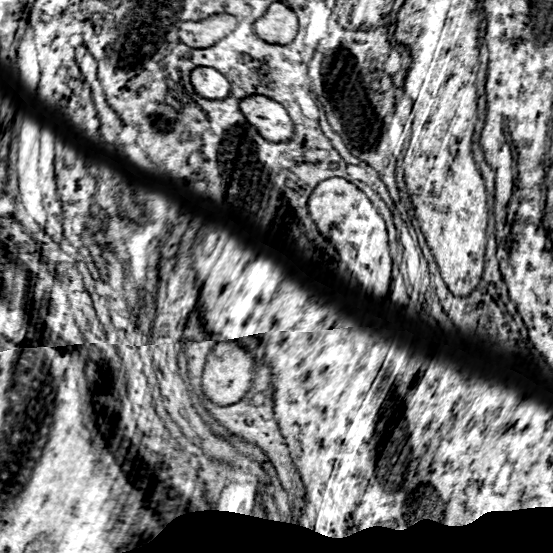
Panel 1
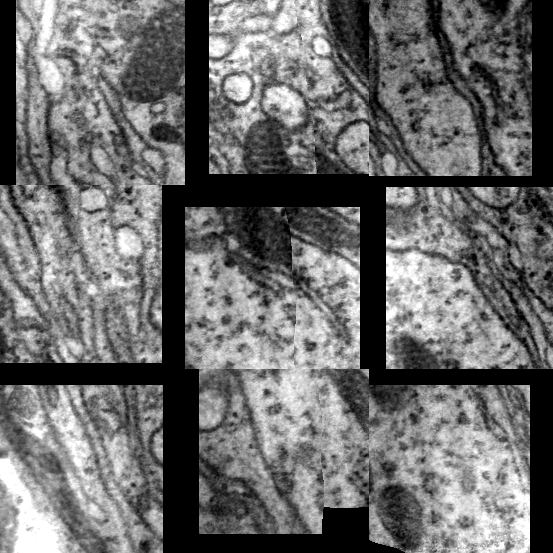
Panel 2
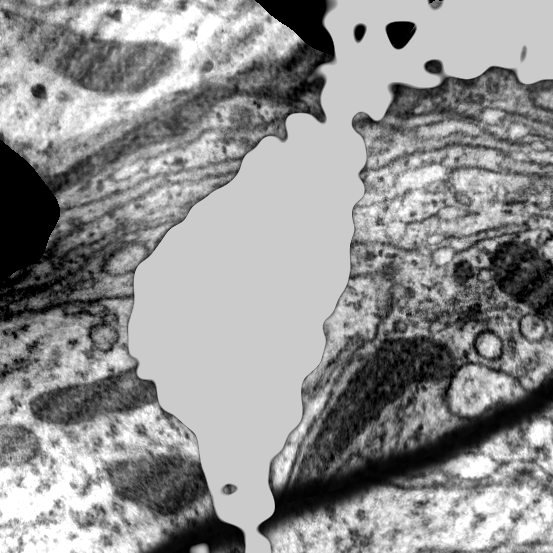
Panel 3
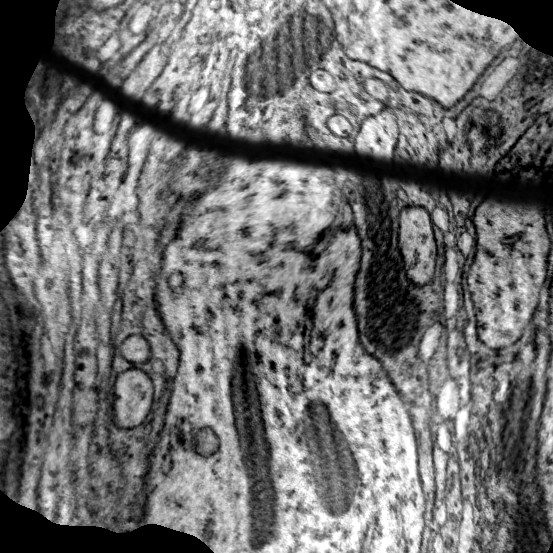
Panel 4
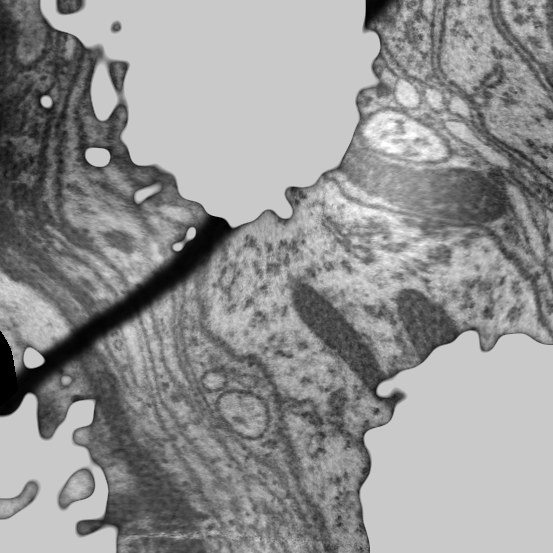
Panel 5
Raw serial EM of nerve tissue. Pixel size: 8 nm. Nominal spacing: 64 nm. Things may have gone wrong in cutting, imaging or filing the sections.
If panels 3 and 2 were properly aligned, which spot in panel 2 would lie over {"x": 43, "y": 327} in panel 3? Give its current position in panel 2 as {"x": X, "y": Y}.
{"x": 311, "y": 508}

